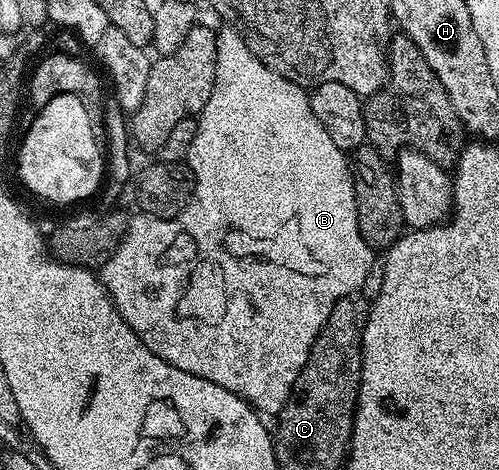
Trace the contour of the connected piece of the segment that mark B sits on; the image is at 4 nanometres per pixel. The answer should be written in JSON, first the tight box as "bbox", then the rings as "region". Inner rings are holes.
{"bbox":[101,28,377,416],"region":[[[234,28],[227,29],[223,31],[220,29],[215,35],[217,40],[217,72],[215,73],[213,92],[209,96],[203,112],[197,116],[197,136],[193,138],[193,144],[187,153],[186,165],[190,166],[191,174],[195,178],[195,191],[192,192],[191,201],[187,204],[187,207],[191,210],[191,266],[183,266],[183,242],[177,242],[177,266],[175,266],[175,226],[151,226],[151,215],[139,212],[136,213],[135,219],[132,217],[128,221],[127,233],[123,235],[123,245],[119,246],[117,252],[113,252],[113,256],[109,256],[109,260],[101,267],[102,271],[107,273],[107,278],[105,274],[105,279],[102,283],[103,287],[107,289],[107,294],[113,300],[113,304],[121,312],[121,316],[129,324],[129,328],[133,328],[133,332],[137,332],[137,336],[145,344],[145,348],[149,348],[157,356],[161,356],[161,360],[181,368],[181,372],[189,372],[193,376],[201,376],[205,380],[213,380],[213,384],[221,384],[221,388],[229,388],[229,392],[246,398],[259,411],[260,415],[268,416],[267,414],[271,414],[271,416],[278,416],[283,411],[285,403],[295,393],[295,381],[299,379],[299,374],[309,360],[313,344],[319,339],[319,333],[321,333],[323,326],[329,320],[329,312],[333,312],[333,304],[337,304],[337,300],[341,300],[346,294],[353,294],[364,289],[362,286],[366,284],[367,277],[371,274],[371,265],[374,264],[377,254],[369,244],[365,244],[365,240],[359,231],[359,217],[357,216],[357,203],[355,203],[355,178],[351,175],[352,163],[349,161],[345,151],[337,148],[337,144],[333,144],[333,136],[321,124],[321,120],[317,120],[317,116],[313,116],[313,108],[311,107],[308,91],[302,86],[296,85],[295,82],[290,82],[289,79],[277,72],[267,69],[267,65],[247,46],[242,34]]]}

